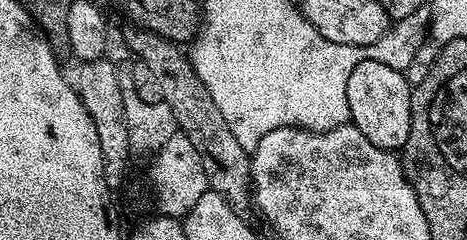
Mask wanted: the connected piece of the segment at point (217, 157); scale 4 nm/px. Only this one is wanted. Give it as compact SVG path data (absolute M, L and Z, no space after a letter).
M136 27L130 28L130 33L126 35L125 41L129 44L129 49L134 53L135 56L138 57L139 60L142 61L143 64L149 68L149 73L153 76L153 81L157 84L157 89L159 92L160 100L165 101L167 103L167 107L171 107L171 115L175 115L175 123L177 124L178 130L180 132L185 133L187 139L191 141L192 146L195 147L195 150L202 157L202 165L203 169L206 171L206 179L208 183L208 188L212 190L212 192L218 193L219 195L223 195L223 199L227 199L230 205L233 206L234 209L241 211L244 210L244 205L247 206L251 201L251 182L249 180L249 158L251 156L250 150L244 149L243 147L239 147L239 139L235 139L235 135L231 135L231 127L227 127L227 122L223 119L223 114L219 112L219 107L215 107L215 99L211 99L210 93L207 92L207 87L203 87L203 83L199 83L199 77L195 75L195 71L193 70L193 65L190 64L188 56L184 52L181 53L176 44L167 40L166 37L161 37L158 33L152 33L149 29L138 29Z

